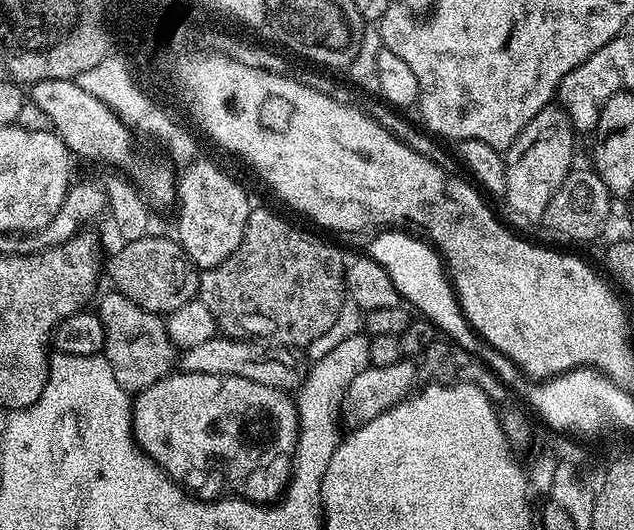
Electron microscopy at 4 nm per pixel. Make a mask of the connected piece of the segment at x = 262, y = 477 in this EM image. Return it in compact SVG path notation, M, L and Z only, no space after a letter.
M178 370L163 376L155 385L136 392L132 400L133 405L133 439L138 447L186 492L196 498L206 501L220 499L232 493L237 497L244 497L252 502L264 504L265 487L273 487L276 483L284 484L293 465L293 454L297 448L297 436L301 434L301 422L297 419L296 402L286 392L275 389L271 385L259 385L255 381L247 381L247 377L231 377L230 375L204 375Z

